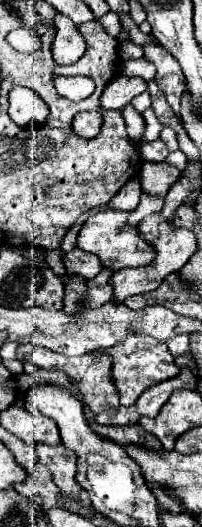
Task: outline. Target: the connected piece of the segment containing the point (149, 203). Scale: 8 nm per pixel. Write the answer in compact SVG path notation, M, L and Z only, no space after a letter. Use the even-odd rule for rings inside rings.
M142 193L138 207L136 207L136 209L130 213L130 217L128 217L128 223L130 223L130 225L140 223L144 217L148 217L148 215L152 215L152 213L160 211L160 209L162 209L162 205L164 205L164 199L160 199L160 197L156 197L156 195Z

